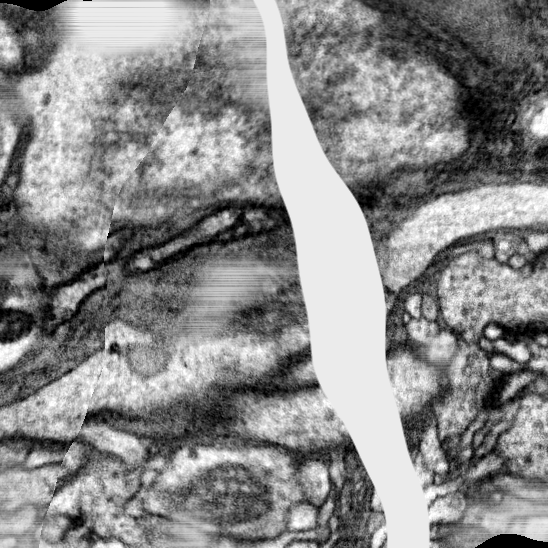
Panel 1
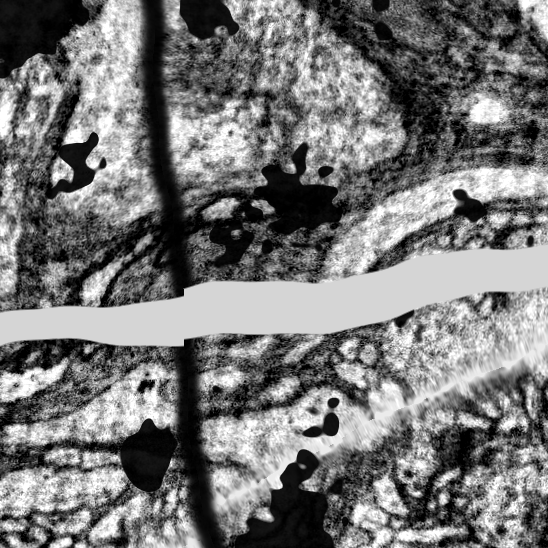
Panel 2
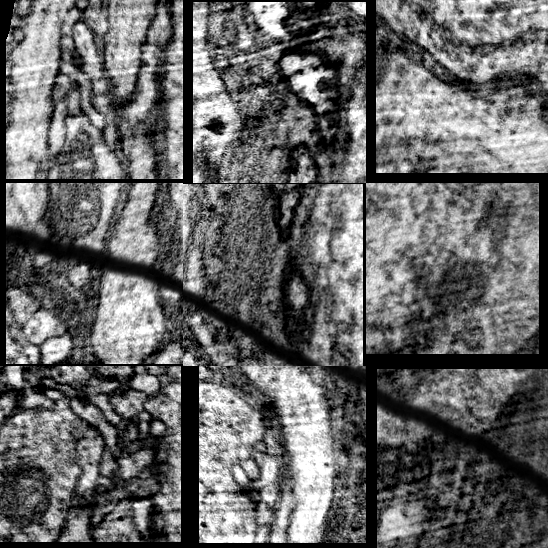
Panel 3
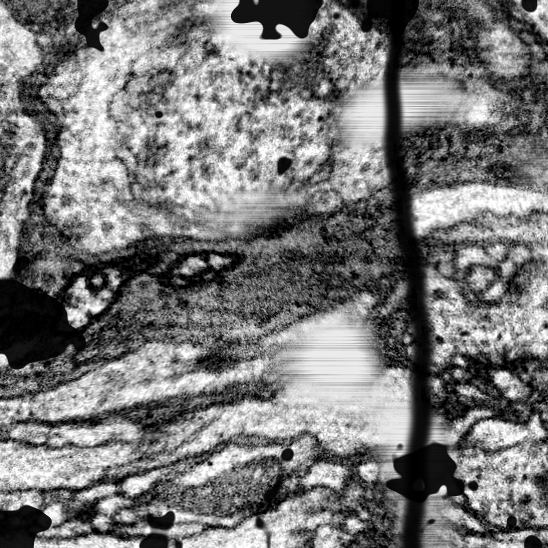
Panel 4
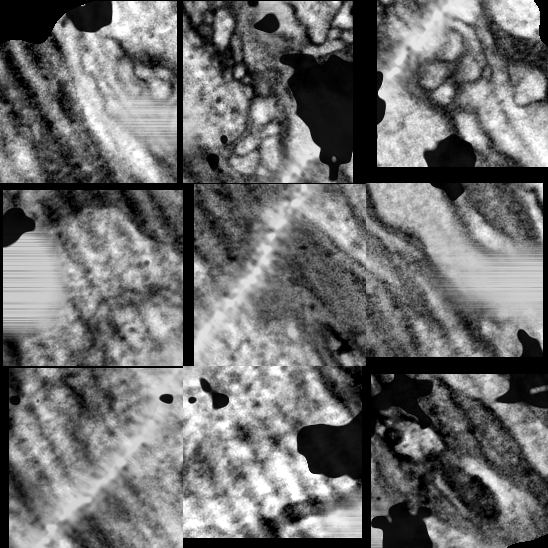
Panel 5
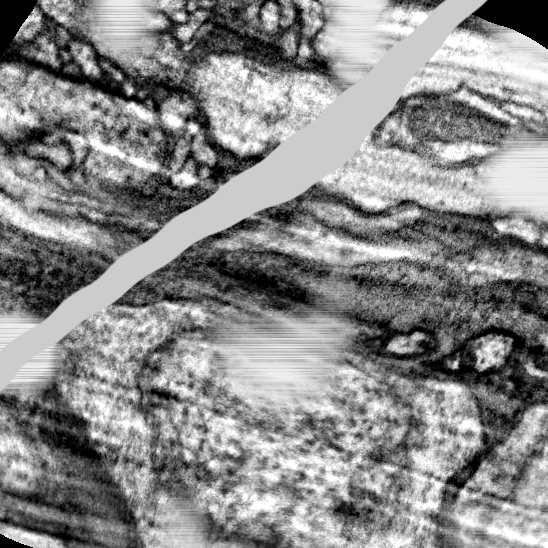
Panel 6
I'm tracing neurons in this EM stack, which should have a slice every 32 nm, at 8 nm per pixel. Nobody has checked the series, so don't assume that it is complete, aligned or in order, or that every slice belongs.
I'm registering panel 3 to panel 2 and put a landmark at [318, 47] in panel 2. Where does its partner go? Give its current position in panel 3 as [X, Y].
[457, 413]

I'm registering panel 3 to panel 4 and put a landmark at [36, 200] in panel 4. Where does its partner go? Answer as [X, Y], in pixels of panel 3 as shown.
[407, 42]

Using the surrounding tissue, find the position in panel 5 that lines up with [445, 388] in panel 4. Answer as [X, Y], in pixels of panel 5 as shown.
[258, 73]

